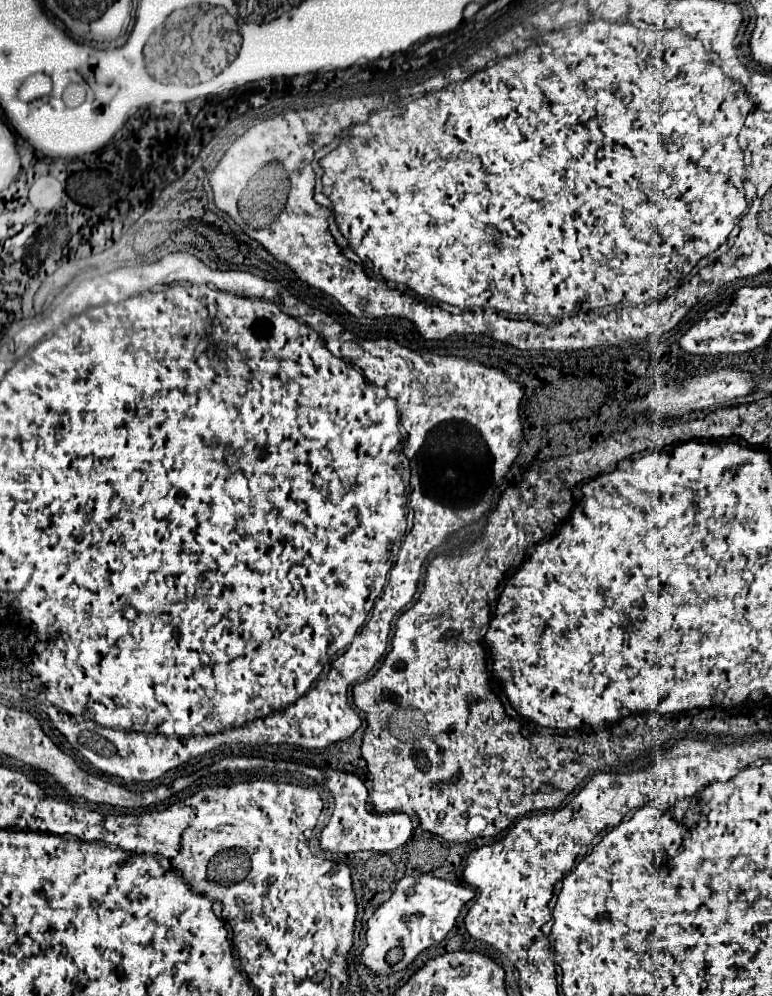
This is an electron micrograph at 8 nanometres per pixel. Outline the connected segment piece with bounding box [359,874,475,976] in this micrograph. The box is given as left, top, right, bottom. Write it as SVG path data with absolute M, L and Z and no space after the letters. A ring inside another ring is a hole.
M431 874L403 876L397 882L393 896L385 904L381 904L367 922L367 926L369 926L367 934L365 934L367 946L359 956L361 964L379 976L387 976L387 974L405 970L423 950L427 950L433 944L439 944L449 934L463 904L467 900L471 900L473 896L475 894L471 888L451 884L451 882L435 878ZM391 948L403 950L403 958L395 966L387 966L387 962L385 962L385 954Z

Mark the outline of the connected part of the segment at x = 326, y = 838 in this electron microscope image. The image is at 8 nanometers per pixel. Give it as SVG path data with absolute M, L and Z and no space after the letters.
M327 770L321 772L321 782L333 794L335 810L331 814L329 824L321 832L321 848L325 852L359 852L359 850L373 850L373 852L393 852L395 848L403 846L411 836L411 820L403 812L395 814L373 814L367 812L367 788L361 778L347 774L345 771Z

